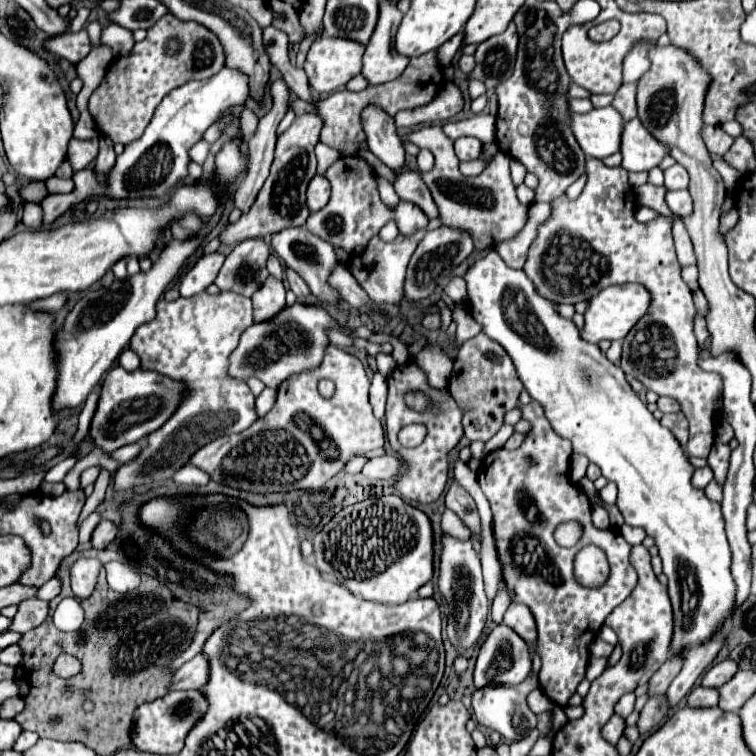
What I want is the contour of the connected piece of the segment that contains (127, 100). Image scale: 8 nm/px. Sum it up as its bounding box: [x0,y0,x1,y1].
[88,14,224,144]

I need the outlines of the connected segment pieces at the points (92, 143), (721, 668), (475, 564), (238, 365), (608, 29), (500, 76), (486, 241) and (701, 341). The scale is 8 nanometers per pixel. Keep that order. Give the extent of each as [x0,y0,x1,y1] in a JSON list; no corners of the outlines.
[[68,138,98,170],[702,658,738,688],[438,536,490,654],[230,302,338,388],[590,20,618,42],[466,22,518,92],[402,126,528,254],[694,316,708,354]]

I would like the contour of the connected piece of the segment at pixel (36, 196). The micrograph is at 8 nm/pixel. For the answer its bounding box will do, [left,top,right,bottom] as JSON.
[18,182,48,202]

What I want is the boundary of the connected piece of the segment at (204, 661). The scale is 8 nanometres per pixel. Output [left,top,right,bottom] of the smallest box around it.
[170,654,208,690]

